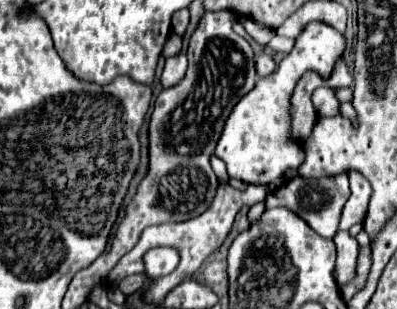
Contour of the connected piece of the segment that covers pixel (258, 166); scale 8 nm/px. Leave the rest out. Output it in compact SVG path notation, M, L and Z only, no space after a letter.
M308 23L302 29L302 33L296 37L294 49L278 63L274 75L266 79L258 79L256 87L236 103L230 117L226 119L222 137L214 151L214 155L218 155L226 163L230 178L244 183L268 185L270 181L284 175L288 169L296 169L302 163L304 159L302 147L298 143L296 145L288 143L290 93L304 71L318 71L324 77L330 75L334 61L342 55L342 51L344 51L342 33L334 31L324 23Z

